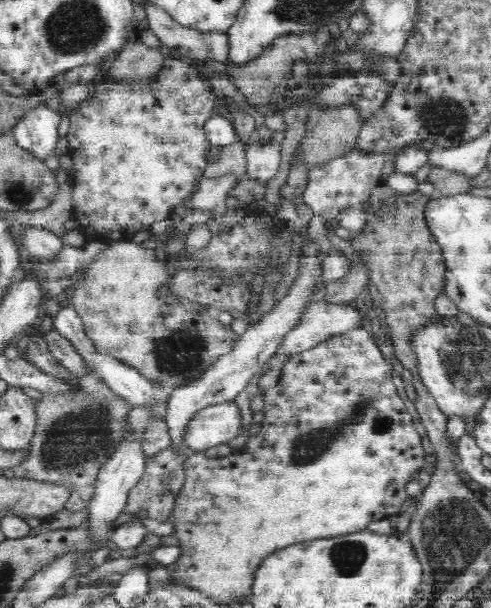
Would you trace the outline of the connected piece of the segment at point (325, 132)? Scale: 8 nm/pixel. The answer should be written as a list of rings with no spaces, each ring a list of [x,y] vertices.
[[[314,105],[309,108],[307,117],[307,127],[301,143],[301,159],[304,159],[308,168],[323,166],[323,163],[338,159],[347,154],[347,151],[356,149],[356,140],[358,139],[362,123],[359,119],[359,112],[352,105],[339,105],[339,107],[320,107]]]

